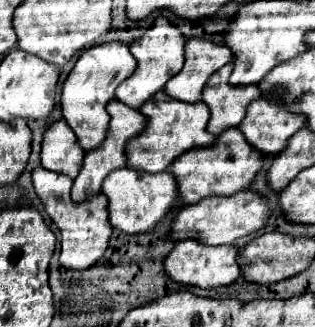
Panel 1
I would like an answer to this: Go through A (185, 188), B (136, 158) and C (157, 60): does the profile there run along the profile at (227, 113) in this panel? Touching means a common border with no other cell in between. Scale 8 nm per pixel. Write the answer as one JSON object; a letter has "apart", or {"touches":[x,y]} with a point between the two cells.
{"A":{"touches":[227,128]},"B":{"touches":[209,118]},"C":"apart"}

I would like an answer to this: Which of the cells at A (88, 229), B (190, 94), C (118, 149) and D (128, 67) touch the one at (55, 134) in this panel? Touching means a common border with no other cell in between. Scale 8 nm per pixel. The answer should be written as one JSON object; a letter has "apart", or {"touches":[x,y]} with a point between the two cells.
{"A":{"touches":[56,172]},"B":"apart","C":{"touches":[81,166]},"D":{"touches":[74,134]}}

